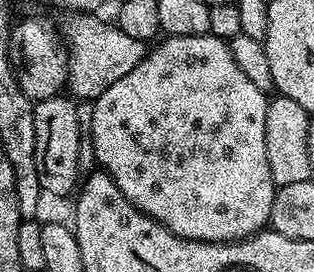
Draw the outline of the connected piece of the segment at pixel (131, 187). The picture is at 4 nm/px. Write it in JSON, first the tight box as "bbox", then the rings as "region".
{"bbox":[92,33,278,242],"region":[[[207,33],[202,36],[168,36],[163,40],[165,42],[157,41],[149,49],[148,55],[138,60],[138,64],[134,64],[134,68],[130,68],[126,76],[122,76],[122,80],[110,84],[110,88],[106,88],[106,92],[102,92],[102,96],[92,102],[95,165],[111,176],[114,184],[118,184],[122,196],[126,196],[126,200],[130,200],[134,208],[158,220],[158,224],[162,224],[170,232],[199,242],[241,242],[252,234],[259,234],[269,225],[270,208],[274,208],[274,196],[278,189],[270,176],[270,163],[266,161],[266,108],[270,101],[269,95],[257,88],[238,69],[238,63],[234,56],[230,56],[230,48],[225,39],[215,38],[213,34]]]}

